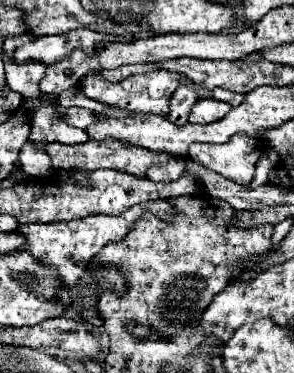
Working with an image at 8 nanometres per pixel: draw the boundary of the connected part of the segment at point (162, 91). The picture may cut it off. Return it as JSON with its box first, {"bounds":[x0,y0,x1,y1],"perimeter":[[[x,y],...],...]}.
{"bounds":[80,70,182,116],"perimeter":[[[154,70],[148,74],[132,74],[120,82],[108,82],[108,80],[102,80],[102,76],[98,76],[98,72],[88,72],[80,80],[80,90],[90,100],[98,100],[102,104],[110,104],[110,106],[116,106],[122,110],[168,116],[168,102],[170,102],[170,96],[174,94],[174,90],[180,86],[180,80],[182,80],[182,76],[178,76],[174,72],[166,72],[166,70]]]}

